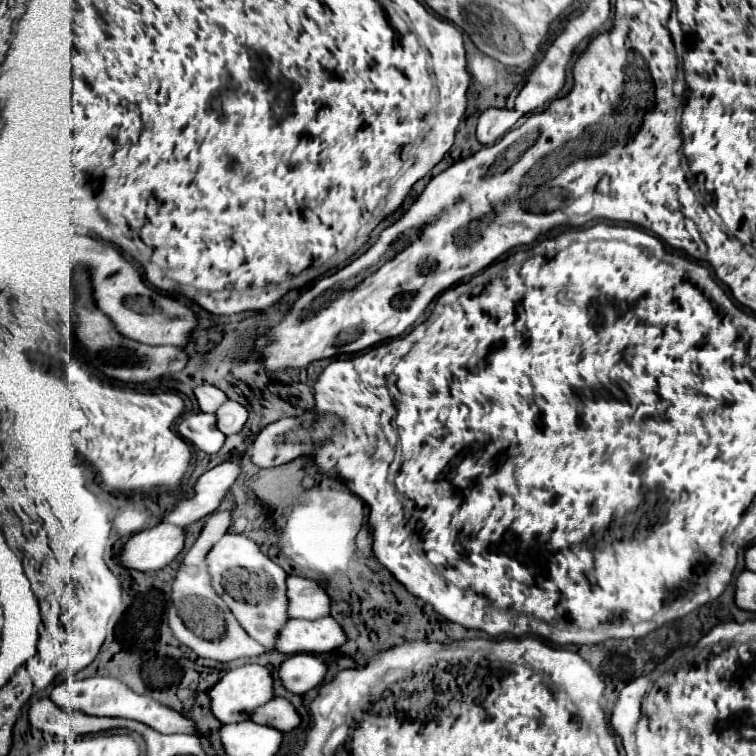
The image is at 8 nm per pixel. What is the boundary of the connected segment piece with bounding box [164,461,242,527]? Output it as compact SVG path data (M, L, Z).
M238 461L216 465L198 479L193 493L187 499L181 499L164 521L176 523L180 527L188 527L208 517L220 507L220 503L224 501L230 487L240 477L240 473L242 473L242 465Z

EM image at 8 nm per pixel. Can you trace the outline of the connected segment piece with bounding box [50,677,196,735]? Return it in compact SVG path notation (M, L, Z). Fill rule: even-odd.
M88 677L88 679L80 679L80 681L64 681L52 689L50 699L68 711L80 709L80 711L92 713L92 715L128 717L128 719L142 721L160 733L196 735L196 723L186 713L166 707L148 695L140 695L140 693L132 691L126 683L122 683L120 679L114 679L114 677Z

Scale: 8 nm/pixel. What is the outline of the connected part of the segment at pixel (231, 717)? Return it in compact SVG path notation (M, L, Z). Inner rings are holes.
M242 665L236 667L232 671L228 671L218 683L216 687L212 687L208 691L210 695L210 707L212 713L222 721L222 723L240 723L240 721L250 721L252 711L266 705L268 701L272 701L276 697L274 693L274 677L272 673L262 667L262 665Z

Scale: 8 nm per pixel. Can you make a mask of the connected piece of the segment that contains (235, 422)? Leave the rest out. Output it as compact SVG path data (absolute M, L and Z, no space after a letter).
M228 401L224 403L224 407L220 407L220 411L216 411L216 415L220 417L220 431L224 431L226 435L232 435L244 429L250 417L250 411L236 401Z

